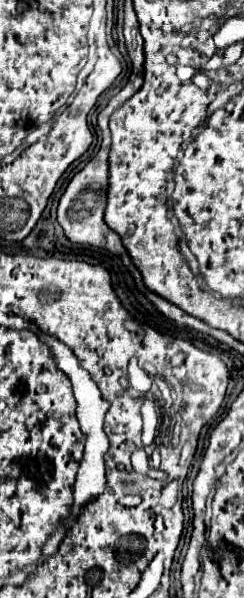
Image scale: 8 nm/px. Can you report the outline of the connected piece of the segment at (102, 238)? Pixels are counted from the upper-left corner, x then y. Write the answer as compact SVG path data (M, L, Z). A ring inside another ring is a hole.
M131 75L128 83L126 83L126 87L124 87L118 95L114 95L114 97L110 99L110 103L100 111L100 115L98 115L98 127L102 129L102 145L100 145L100 151L96 153L96 157L92 157L92 159L86 163L86 167L84 167L82 171L78 171L78 173L72 177L72 181L68 183L64 195L60 197L60 203L58 203L58 223L62 225L62 229L64 229L64 233L66 233L66 237L68 237L70 241L72 241L72 243L82 243L82 245L102 247L102 249L108 249L110 253L118 255L118 257L124 261L124 265L128 267L128 271L136 277L136 281L142 279L142 275L140 275L140 271L136 269L136 265L132 263L128 251L124 249L120 235L118 235L116 231L112 231L112 229L104 223L104 209L106 209L106 203L108 203L108 151L110 151L108 119L110 119L110 115L112 115L118 107L124 105L124 101L126 101L128 97L132 97L132 95L140 89L143 81L142 77L143 75Z

